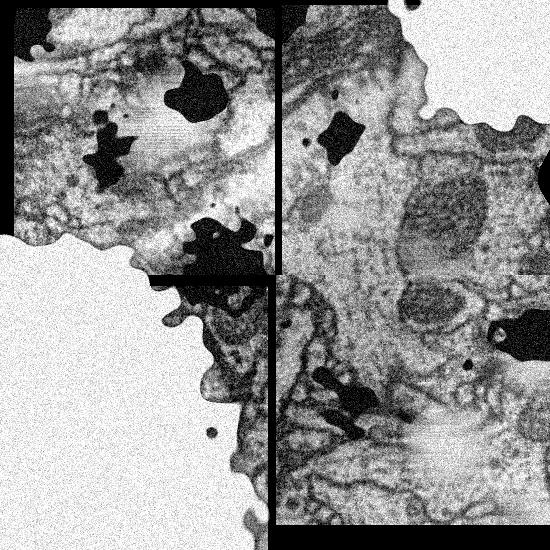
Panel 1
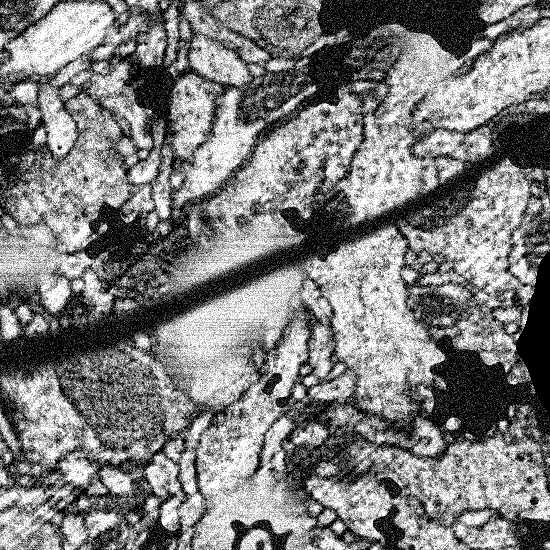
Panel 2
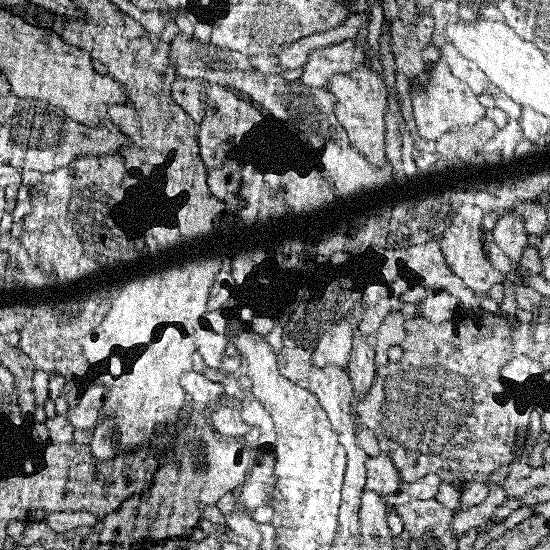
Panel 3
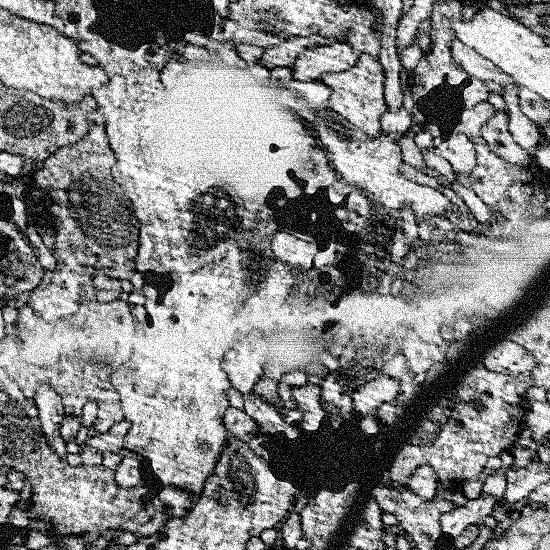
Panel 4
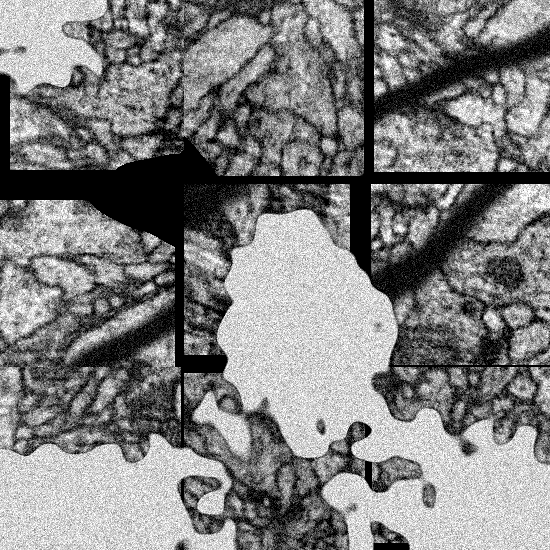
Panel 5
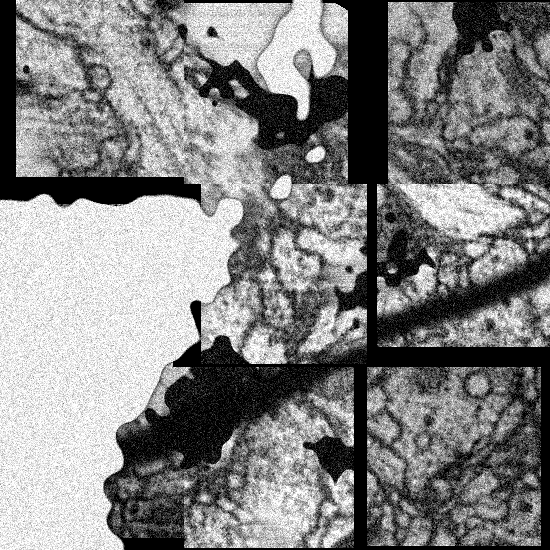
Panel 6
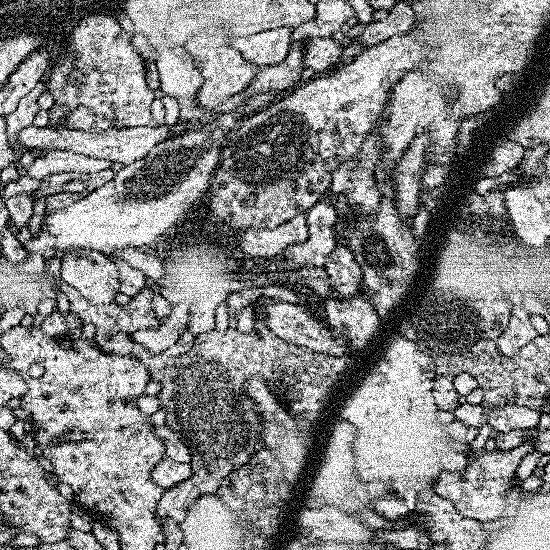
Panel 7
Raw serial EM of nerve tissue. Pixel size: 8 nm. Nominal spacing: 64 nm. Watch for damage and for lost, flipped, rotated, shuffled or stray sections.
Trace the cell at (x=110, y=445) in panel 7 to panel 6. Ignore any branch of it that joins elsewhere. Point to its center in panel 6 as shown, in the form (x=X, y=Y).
(x=427, y=393)

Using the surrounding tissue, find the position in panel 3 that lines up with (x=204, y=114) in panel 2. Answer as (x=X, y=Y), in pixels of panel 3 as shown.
(x=356, y=122)

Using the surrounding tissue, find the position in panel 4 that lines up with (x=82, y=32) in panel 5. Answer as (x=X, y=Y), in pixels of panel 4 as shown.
(x=128, y=435)

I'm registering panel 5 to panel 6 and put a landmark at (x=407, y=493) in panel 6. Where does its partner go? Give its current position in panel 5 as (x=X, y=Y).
(x=304, y=525)

